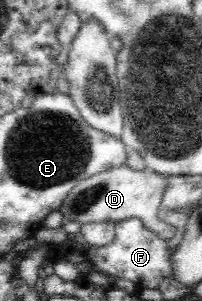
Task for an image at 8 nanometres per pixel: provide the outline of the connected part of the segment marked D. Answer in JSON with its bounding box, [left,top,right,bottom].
[56,166,175,238]

